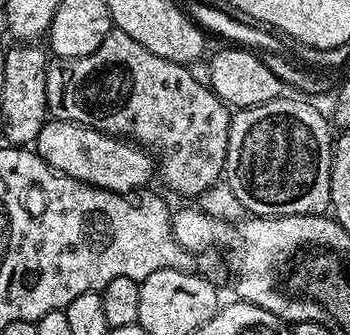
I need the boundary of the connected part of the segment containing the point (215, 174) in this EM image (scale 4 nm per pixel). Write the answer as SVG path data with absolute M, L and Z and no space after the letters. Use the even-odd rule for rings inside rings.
M113 29L99 48L85 57L52 58L47 64L45 93L47 110L54 118L80 123L146 147L155 156L158 178L163 178L164 185L179 195L203 195L224 174L232 117L227 104L219 100L210 86L193 77L190 66L149 53L129 33Z

